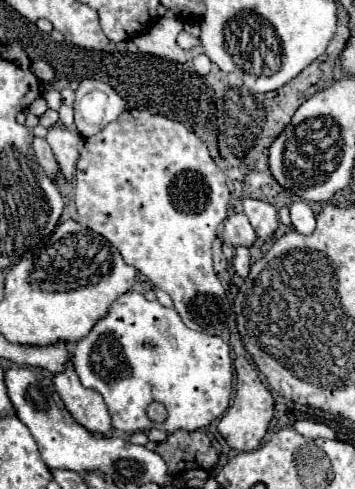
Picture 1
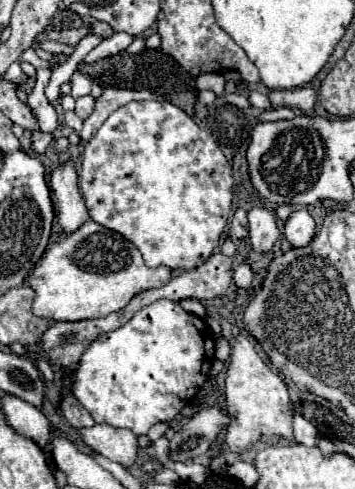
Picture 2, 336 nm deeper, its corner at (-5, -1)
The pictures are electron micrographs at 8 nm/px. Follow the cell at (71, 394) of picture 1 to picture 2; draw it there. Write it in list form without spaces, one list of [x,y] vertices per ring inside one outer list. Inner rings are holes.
[[[95,425],[81,429],[79,435],[95,453],[101,453],[123,467],[131,467],[137,459],[137,437],[129,429]]]

